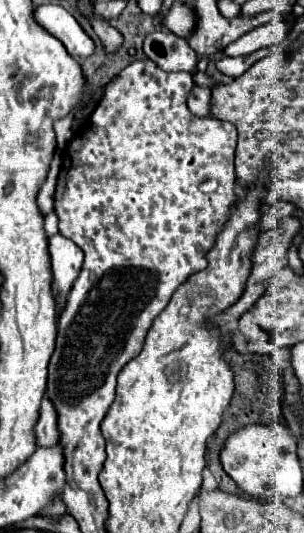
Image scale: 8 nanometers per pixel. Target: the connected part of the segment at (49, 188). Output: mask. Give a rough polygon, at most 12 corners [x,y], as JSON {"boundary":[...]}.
{"boundary":[[57,149],[46,181],[40,187],[37,203],[44,215],[54,207],[53,195],[62,167]]}

